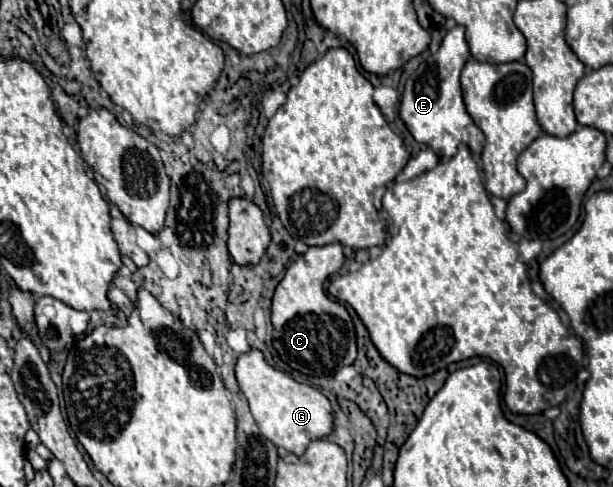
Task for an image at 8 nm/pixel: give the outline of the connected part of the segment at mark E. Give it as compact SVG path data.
M457 25L443 37L439 51L431 55L425 63L421 63L417 71L407 79L401 95L399 117L403 119L405 127L409 129L409 133L417 143L425 143L427 147L431 147L441 161L453 157L453 153L457 153L457 147L461 143L465 143L469 151L477 157L485 143L483 131L473 123L473 119L465 111L463 97L461 97L459 73L467 59L469 53L467 53L465 29Z

